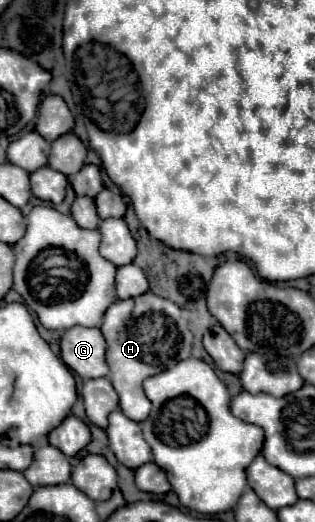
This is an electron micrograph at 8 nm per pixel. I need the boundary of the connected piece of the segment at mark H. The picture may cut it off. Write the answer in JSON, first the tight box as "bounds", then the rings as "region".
{"bounds":[100,291,192,421],"region":[[[148,291],[136,299],[126,299],[126,301],[118,299],[104,313],[104,323],[100,331],[108,345],[106,363],[110,367],[110,381],[120,397],[120,409],[132,421],[144,421],[152,409],[152,405],[148,403],[142,391],[142,381],[146,377],[166,371],[168,363],[178,361],[180,345],[182,345],[182,359],[190,357],[192,333],[182,333],[180,329],[176,329],[176,323],[170,317],[162,313],[154,313],[154,311],[176,311],[176,309],[178,307],[172,301],[156,297],[154,293]]]}

